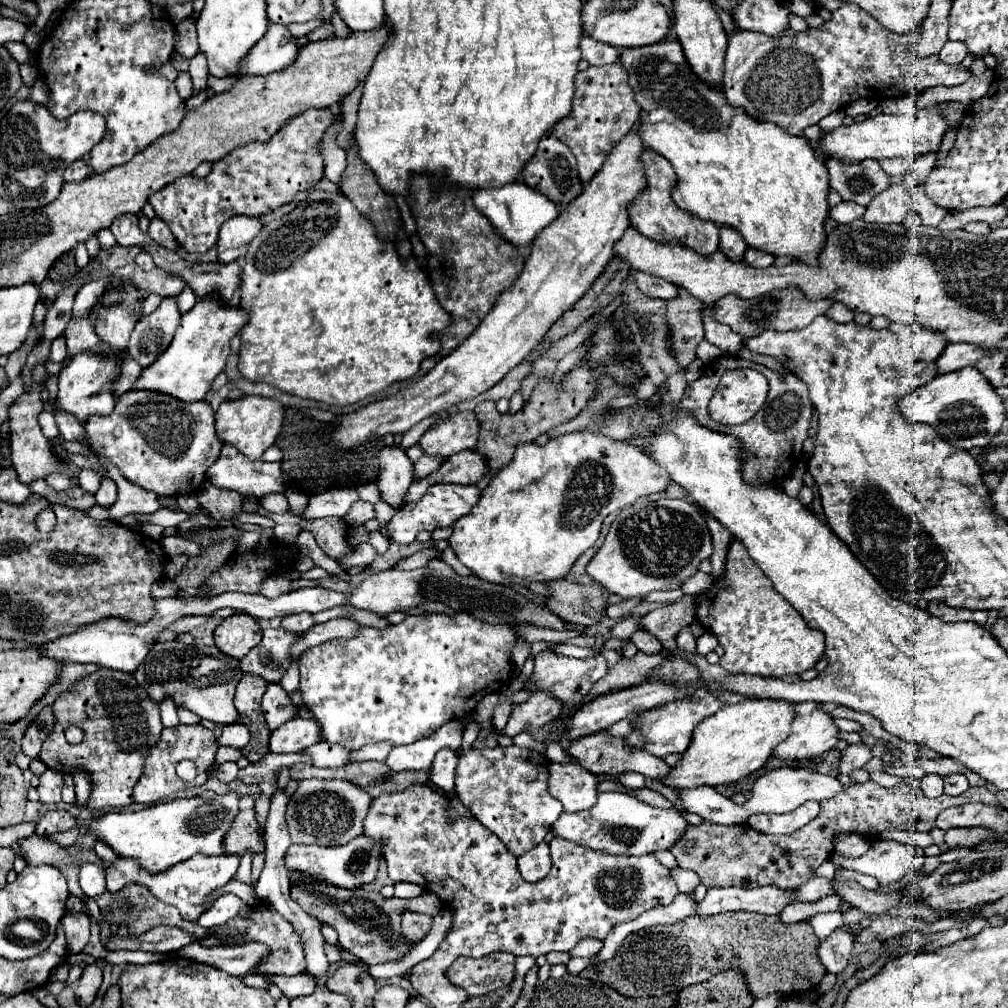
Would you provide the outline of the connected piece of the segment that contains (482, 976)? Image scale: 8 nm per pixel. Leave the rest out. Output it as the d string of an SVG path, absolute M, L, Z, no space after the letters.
M495 952L484 958L458 958L446 976L462 986L470 996L482 996L510 986L514 980L514 960L510 953Z

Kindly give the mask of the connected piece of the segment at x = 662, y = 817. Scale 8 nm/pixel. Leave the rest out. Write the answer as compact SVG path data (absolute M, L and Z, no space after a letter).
M622 792L598 794L598 802L590 810L576 814L564 812L554 824L552 832L570 842L590 846L592 850L604 850L608 854L626 854L626 856L644 856L658 850L670 850L688 828L688 822L678 810L654 808L638 798Z

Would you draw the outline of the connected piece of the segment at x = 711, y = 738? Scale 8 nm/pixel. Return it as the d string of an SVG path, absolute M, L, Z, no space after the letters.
M748 698L738 704L724 706L720 712L696 726L692 742L678 764L672 768L672 774L668 774L668 778L660 778L658 782L674 792L684 788L698 788L704 784L720 786L736 782L766 764L772 748L788 738L794 716L794 704L786 700Z

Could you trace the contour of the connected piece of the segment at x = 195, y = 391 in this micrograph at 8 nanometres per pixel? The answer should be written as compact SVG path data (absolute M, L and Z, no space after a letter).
M202 298L196 306L182 316L180 326L172 338L168 350L148 366L132 390L152 390L160 394L170 394L182 402L200 402L212 388L214 378L224 370L226 358L230 354L230 340L244 328L248 314L238 306L222 306L216 298Z

